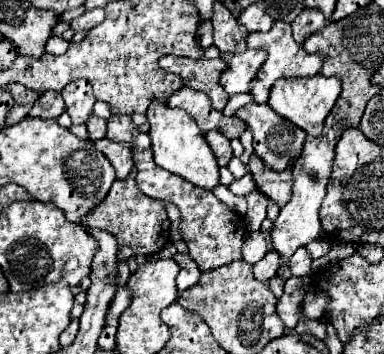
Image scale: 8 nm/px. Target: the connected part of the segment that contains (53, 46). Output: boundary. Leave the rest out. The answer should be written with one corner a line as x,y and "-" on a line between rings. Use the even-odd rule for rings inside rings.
51,36
49,40
47,40
47,44
45,44
45,48
47,48
47,52
49,54
65,54
67,50
69,50
69,42
65,42
61,36

